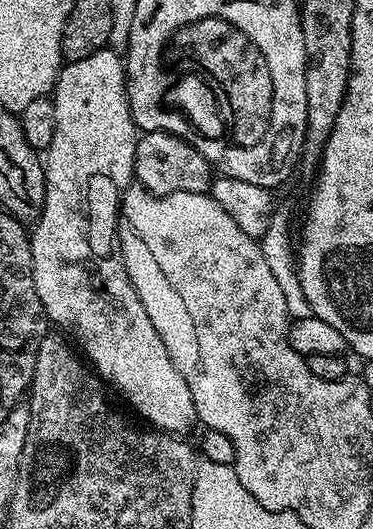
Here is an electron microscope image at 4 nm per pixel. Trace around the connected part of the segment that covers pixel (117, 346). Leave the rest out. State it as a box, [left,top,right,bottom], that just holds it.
[29,48,198,435]

